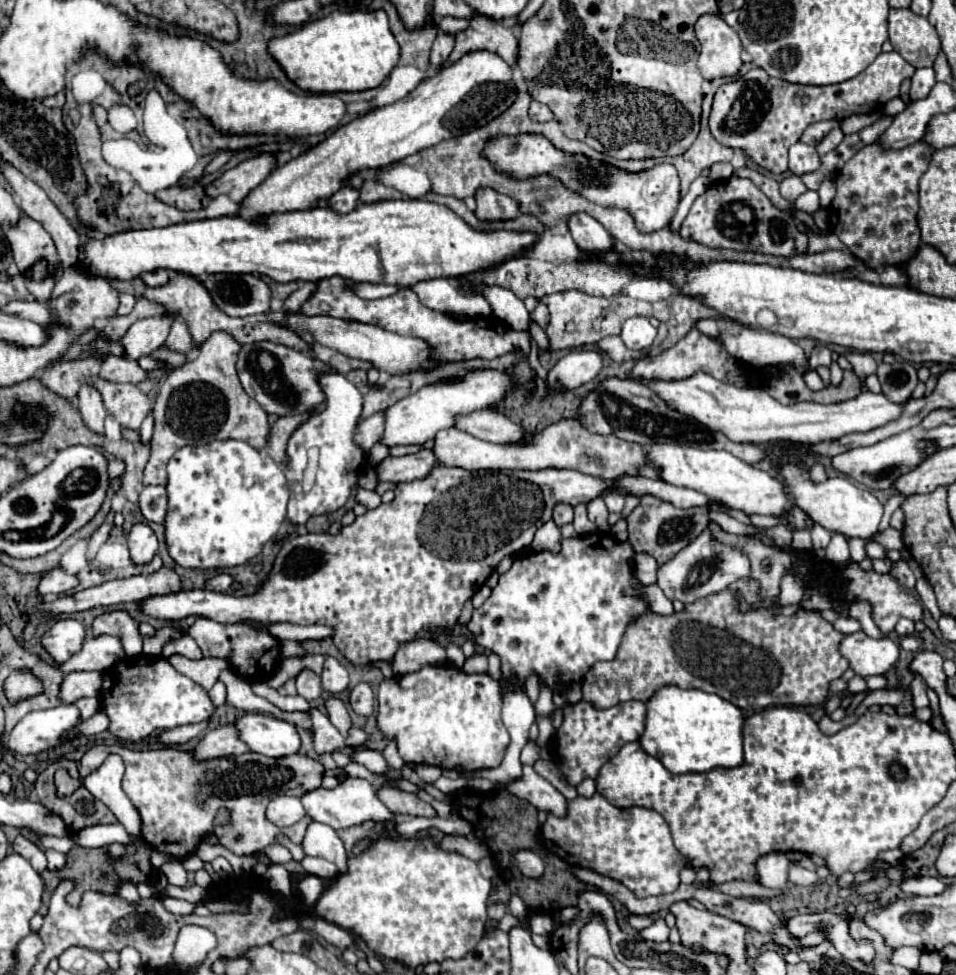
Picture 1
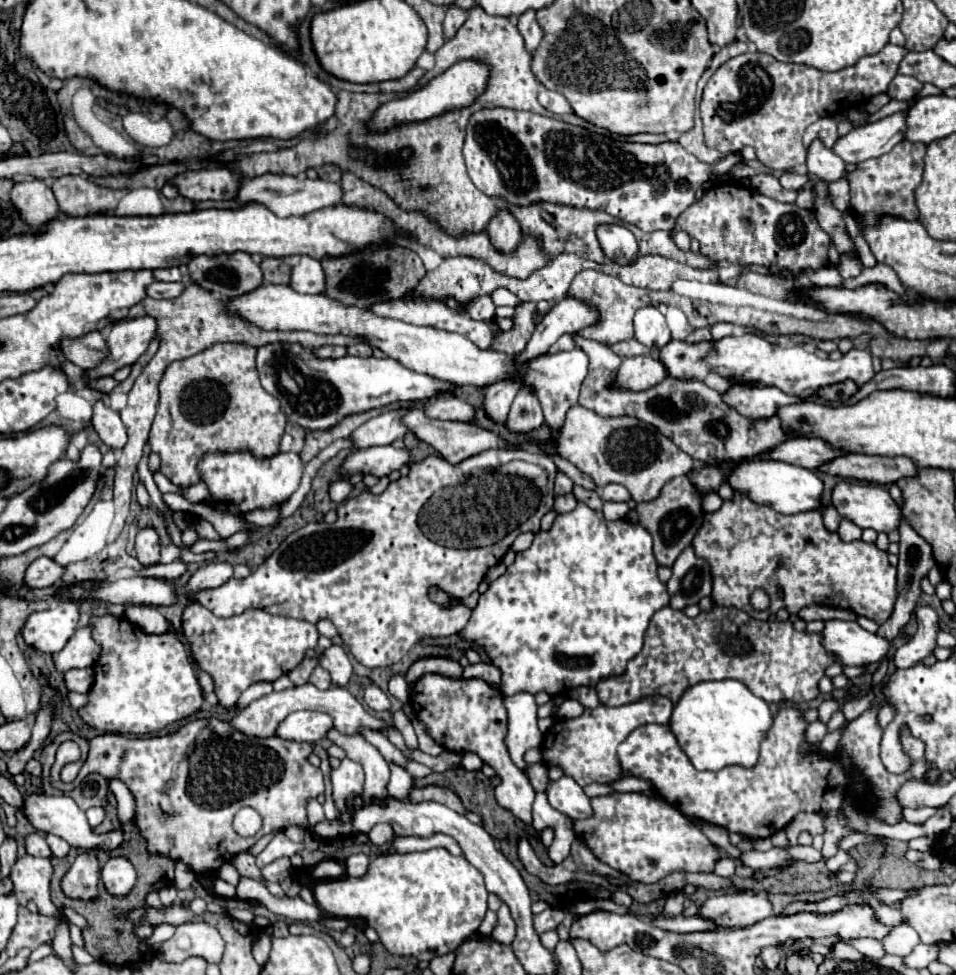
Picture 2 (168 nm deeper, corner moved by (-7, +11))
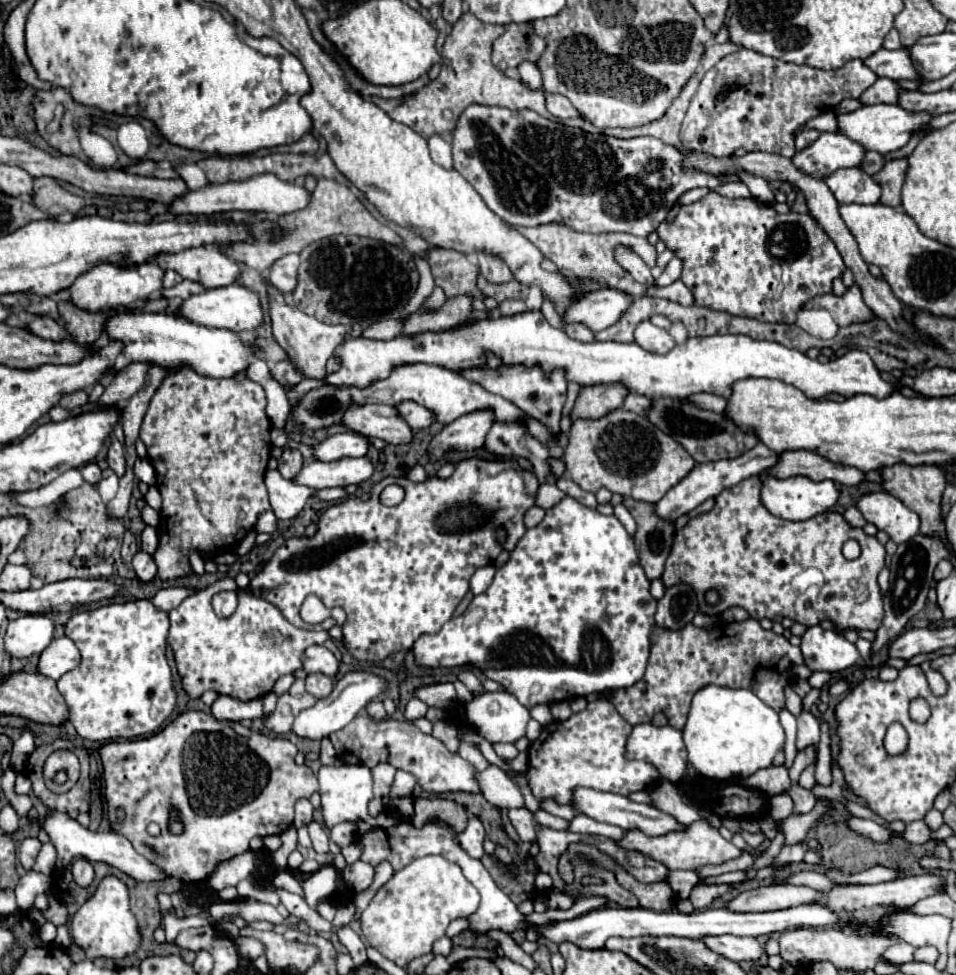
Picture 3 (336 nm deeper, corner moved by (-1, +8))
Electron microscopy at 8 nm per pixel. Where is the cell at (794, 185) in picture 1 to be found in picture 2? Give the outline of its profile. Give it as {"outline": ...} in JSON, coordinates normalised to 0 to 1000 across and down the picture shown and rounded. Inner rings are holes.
{"outline":[[[821,176],[815,185],[817,185],[817,191],[825,195],[838,195],[844,189],[844,181],[834,178],[834,176]]]}

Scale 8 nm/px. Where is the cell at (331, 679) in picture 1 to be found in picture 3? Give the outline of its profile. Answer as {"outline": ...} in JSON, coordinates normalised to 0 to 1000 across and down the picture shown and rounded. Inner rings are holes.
{"outline":[[[325,662],[321,668],[317,668],[317,686],[321,690],[338,690],[348,694],[355,686],[355,678],[338,662]]]}

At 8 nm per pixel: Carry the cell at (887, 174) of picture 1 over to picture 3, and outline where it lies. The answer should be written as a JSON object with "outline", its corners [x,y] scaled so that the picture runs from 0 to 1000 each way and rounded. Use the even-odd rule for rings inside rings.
{"outline":[[[932,163],[913,184],[924,192],[922,208],[930,212],[942,210],[942,192],[947,188],[949,177],[949,163]]]}

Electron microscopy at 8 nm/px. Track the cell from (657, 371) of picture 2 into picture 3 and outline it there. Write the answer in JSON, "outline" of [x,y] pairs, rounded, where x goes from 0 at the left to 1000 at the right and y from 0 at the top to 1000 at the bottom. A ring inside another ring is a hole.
{"outline":[[[620,395],[610,397],[599,419],[597,419],[597,432],[601,430],[627,430],[635,424],[647,419],[652,415],[652,409],[658,401],[650,395]]]}

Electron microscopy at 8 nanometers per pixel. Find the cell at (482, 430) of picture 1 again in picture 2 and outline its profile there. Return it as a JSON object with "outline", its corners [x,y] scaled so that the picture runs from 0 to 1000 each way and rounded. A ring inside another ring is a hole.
{"outline":[[[459,406],[453,408],[442,416],[442,423],[449,429],[459,431],[482,431],[482,433],[495,433],[499,427],[499,418],[478,406]]]}

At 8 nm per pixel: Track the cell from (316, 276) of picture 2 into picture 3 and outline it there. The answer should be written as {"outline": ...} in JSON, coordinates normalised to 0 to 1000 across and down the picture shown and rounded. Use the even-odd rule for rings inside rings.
{"outline":[[[296,262],[296,266],[290,266],[281,276],[283,290],[294,296],[298,303],[304,303],[311,292],[311,274],[313,274],[313,262]]]}

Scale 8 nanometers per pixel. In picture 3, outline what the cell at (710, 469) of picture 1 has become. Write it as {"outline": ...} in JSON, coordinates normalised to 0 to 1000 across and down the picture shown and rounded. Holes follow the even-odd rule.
{"outline":[[[840,487],[834,489],[825,489],[825,491],[813,491],[813,489],[800,489],[798,491],[798,502],[796,502],[796,512],[800,516],[800,520],[817,530],[817,532],[825,532],[825,534],[842,534],[848,532],[857,526],[867,524],[869,520],[873,520],[876,512],[878,512],[878,499],[871,493],[848,493]]]}

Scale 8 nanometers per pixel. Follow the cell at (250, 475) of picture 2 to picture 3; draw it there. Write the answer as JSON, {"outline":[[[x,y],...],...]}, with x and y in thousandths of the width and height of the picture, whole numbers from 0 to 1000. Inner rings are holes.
{"outline":[[[298,461],[292,469],[292,483],[298,491],[306,491],[317,479],[317,467],[311,461]]]}

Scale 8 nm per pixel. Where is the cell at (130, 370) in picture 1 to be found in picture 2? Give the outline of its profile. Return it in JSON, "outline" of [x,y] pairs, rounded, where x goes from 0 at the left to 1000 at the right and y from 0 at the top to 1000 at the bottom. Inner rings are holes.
{"outline":[[[93,341],[78,349],[66,349],[66,359],[70,369],[87,379],[101,377],[101,373],[106,373],[112,365],[112,353],[106,341]]]}

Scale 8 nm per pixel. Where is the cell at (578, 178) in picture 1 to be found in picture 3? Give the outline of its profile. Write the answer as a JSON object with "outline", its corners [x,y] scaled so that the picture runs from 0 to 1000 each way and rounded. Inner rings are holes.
{"outline":[[[491,108],[474,132],[474,169],[501,196],[509,212],[539,233],[589,229],[606,239],[652,237],[677,243],[721,194],[740,192],[756,202],[786,202],[779,188],[752,188],[746,179],[717,175],[714,157],[685,141],[645,143],[629,136],[620,138],[574,124],[555,112],[535,114],[528,110]]]}

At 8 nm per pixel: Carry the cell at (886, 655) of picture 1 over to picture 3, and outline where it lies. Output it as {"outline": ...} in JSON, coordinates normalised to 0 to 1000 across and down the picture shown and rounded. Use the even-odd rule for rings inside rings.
{"outline":[[[857,641],[846,643],[838,653],[840,678],[848,688],[880,688],[894,682],[901,672],[896,664],[884,653],[861,645]]]}

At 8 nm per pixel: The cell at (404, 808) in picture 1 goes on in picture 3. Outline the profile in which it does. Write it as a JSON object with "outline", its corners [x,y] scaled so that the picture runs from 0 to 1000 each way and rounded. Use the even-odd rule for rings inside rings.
{"outline":[[[434,819],[432,846],[442,848],[447,840],[463,840],[474,852],[484,852],[488,848],[488,832],[472,819]]]}

